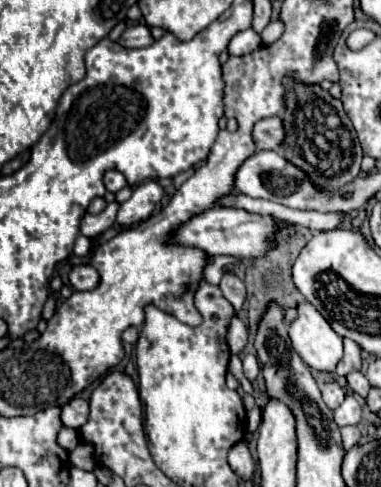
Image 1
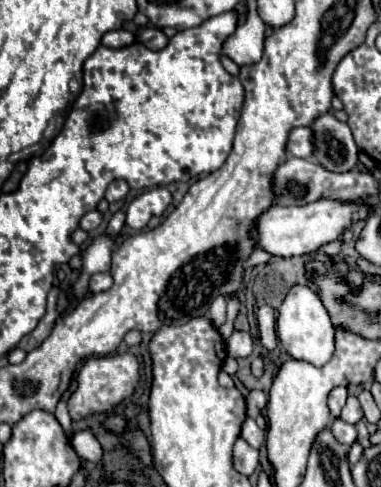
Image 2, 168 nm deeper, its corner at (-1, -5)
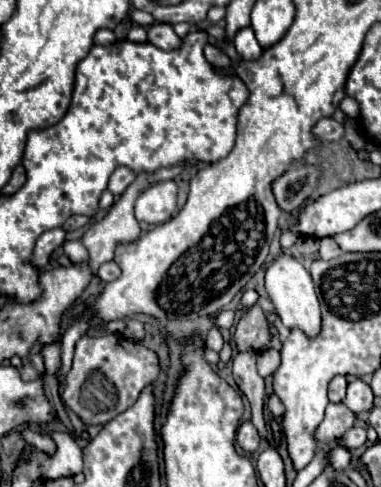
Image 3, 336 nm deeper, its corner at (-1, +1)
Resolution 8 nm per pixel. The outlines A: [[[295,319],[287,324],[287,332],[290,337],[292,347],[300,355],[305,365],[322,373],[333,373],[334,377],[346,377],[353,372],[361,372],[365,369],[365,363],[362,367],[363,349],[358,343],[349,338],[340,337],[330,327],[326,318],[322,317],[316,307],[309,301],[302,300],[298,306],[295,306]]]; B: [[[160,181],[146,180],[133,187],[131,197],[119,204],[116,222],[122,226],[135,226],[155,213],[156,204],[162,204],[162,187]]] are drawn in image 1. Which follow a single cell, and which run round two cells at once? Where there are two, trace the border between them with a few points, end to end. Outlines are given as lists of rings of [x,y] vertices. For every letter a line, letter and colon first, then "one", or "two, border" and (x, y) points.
A: two, border (343, 338), (342, 354), (332, 372)
B: one

